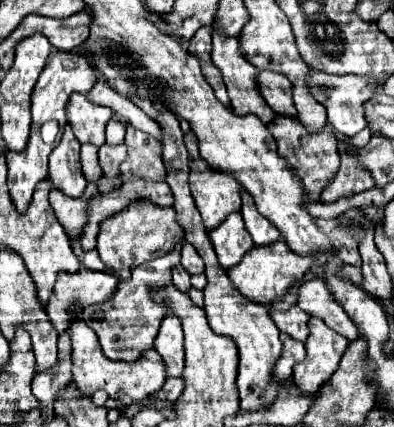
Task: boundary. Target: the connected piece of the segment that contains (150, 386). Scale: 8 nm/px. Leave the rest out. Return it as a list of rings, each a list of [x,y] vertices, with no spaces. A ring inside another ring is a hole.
[[[81,319],[71,323],[69,333],[71,333],[71,345],[73,345],[73,351],[71,351],[73,381],[83,395],[93,395],[97,389],[103,389],[103,391],[107,391],[109,397],[121,399],[125,405],[129,405],[129,403],[137,403],[137,401],[143,401],[143,399],[155,395],[163,387],[163,383],[167,379],[167,371],[165,371],[165,363],[163,363],[161,355],[155,349],[149,351],[149,355],[141,355],[141,359],[137,359],[137,363],[113,363],[113,361],[105,359],[105,355],[99,347],[97,335]]]

